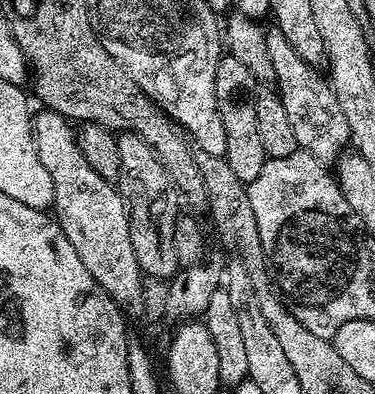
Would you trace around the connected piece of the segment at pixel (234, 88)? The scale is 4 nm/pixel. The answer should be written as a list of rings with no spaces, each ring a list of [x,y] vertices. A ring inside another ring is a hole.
[[[222,55],[218,58],[218,66],[216,67],[216,111],[220,111],[220,119],[224,123],[224,136],[228,142],[226,148],[225,159],[228,167],[232,167],[236,179],[249,183],[252,179],[256,179],[256,175],[260,175],[260,167],[264,167],[264,163],[268,160],[263,145],[260,143],[260,134],[256,132],[256,99],[254,94],[258,92],[260,82],[248,71],[248,67],[244,67],[239,60],[229,55]]]

